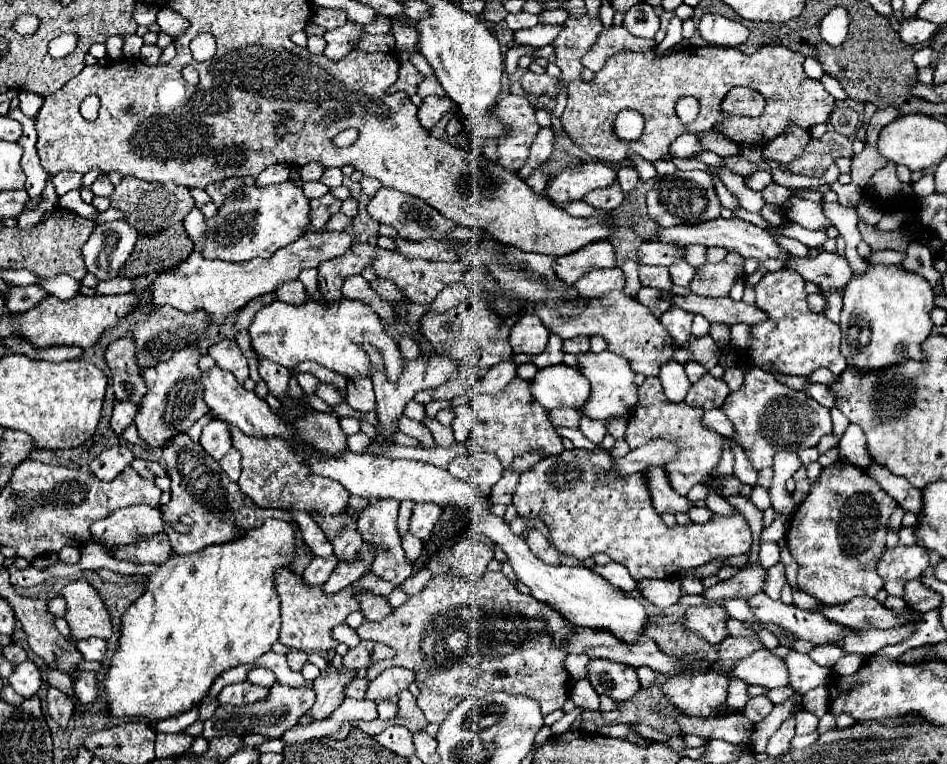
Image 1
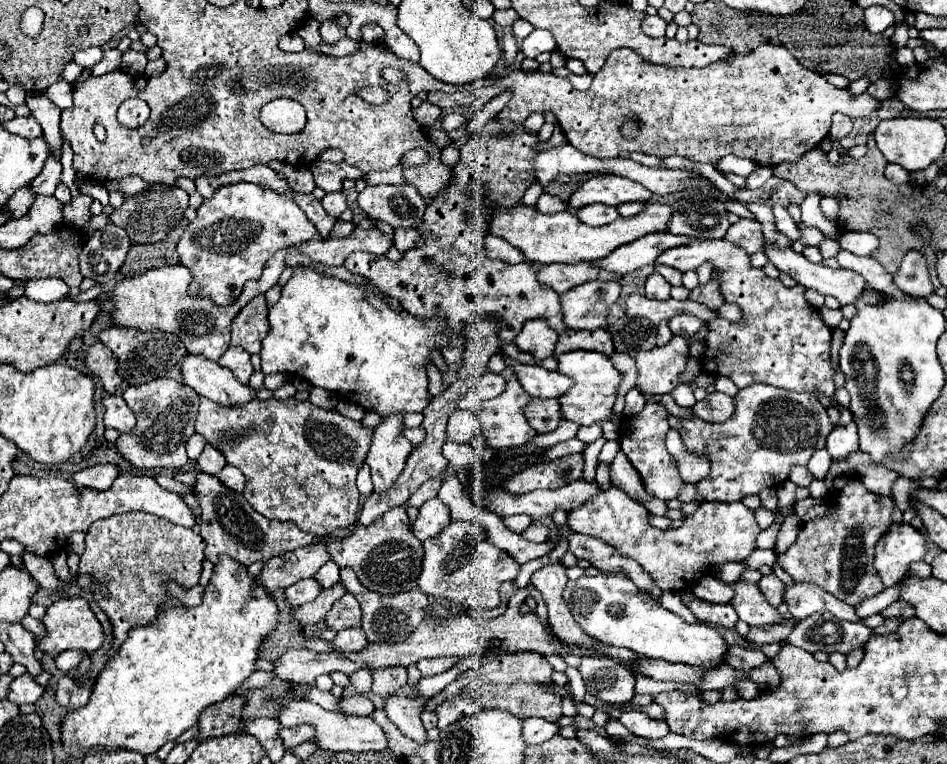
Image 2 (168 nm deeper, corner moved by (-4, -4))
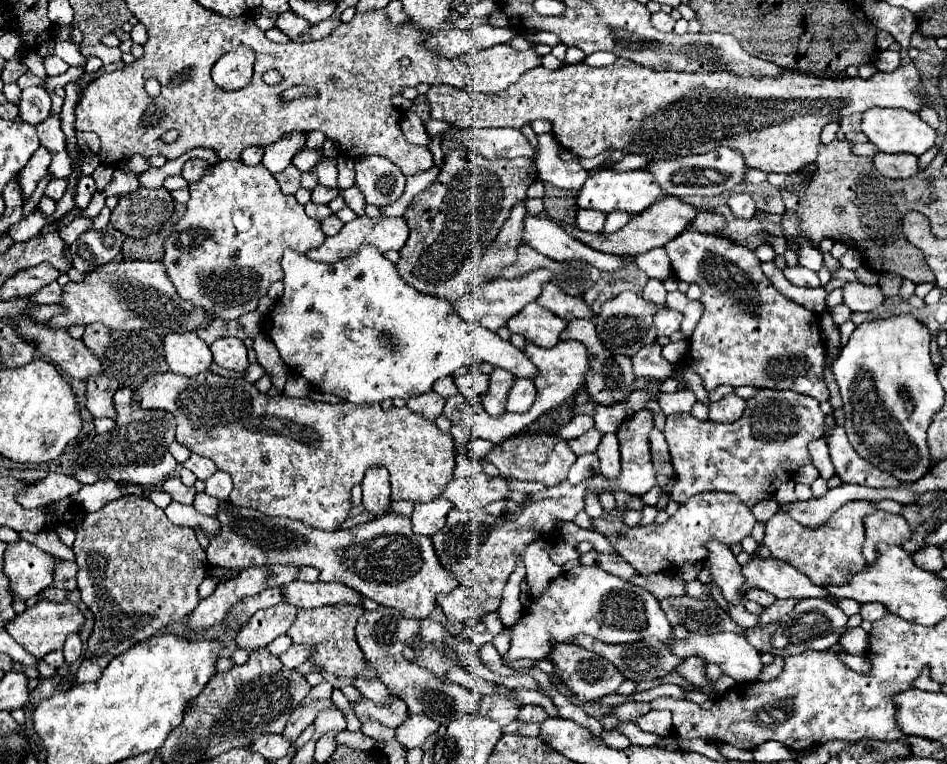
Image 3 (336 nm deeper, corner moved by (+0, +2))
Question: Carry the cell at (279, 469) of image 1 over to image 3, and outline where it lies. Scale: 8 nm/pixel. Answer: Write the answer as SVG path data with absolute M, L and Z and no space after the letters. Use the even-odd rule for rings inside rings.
M163 372L155 374L133 392L133 408L165 410L173 414L177 428L175 440L187 446L193 454L211 458L217 470L223 470L233 480L233 492L229 500L241 508L253 508L267 516L287 516L301 520L313 528L337 530L339 524L351 512L351 488L363 482L365 470L371 466L383 466L389 470L391 500L429 502L445 490L453 478L455 446L451 434L441 432L435 422L429 422L423 414L411 412L407 406L391 406L383 410L377 402L357 406L351 402L313 402L309 398L293 396L267 396L243 378L225 378L219 374L199 374L197 378L185 378L181 374Z

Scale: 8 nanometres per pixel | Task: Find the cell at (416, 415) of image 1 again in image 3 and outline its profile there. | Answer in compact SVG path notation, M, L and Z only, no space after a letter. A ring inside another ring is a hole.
M361 246L355 254L347 256L347 258L341 258L333 264L325 264L325 262L317 262L317 260L311 260L307 258L307 254L299 254L299 252L293 252L293 250L285 250L283 252L283 258L281 258L281 268L285 272L283 276L283 282L285 282L285 292L281 296L281 300L277 302L275 310L271 312L271 328L269 328L269 338L273 340L273 344L277 346L283 362L289 366L289 368L297 368L297 374L301 374L303 378L307 378L311 382L311 386L315 386L319 392L329 392L333 396L339 396L347 402L353 402L353 404L363 404L363 402L383 402L385 398L413 398L413 396L421 396L425 392L431 390L431 386L435 384L435 380L439 378L445 378L445 376L451 376L455 374L459 368L469 368L473 366L475 362L489 362L493 366L499 366L499 368L505 368L509 370L513 376L519 376L519 378L533 378L533 374L537 374L537 368L533 366L533 362L523 354L523 350L515 348L511 342L499 338L495 332L489 332L485 330L483 326L473 326L469 322L465 322L455 310L453 306L443 300L443 298L437 298L437 296L427 296L427 294L421 294L417 292L415 288L411 288L409 284L405 284L395 268L393 262L389 262L375 246Z

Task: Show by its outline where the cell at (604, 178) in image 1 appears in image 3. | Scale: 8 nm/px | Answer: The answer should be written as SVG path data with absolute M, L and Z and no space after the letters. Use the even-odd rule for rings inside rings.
M601 170L595 176L587 178L585 186L579 190L577 196L577 206L579 208L591 208L591 210L599 210L603 214L609 214L613 210L621 210L627 212L631 216L641 214L643 210L647 210L659 196L663 196L661 186L655 182L653 174L647 170L633 170L633 172L615 172L615 170Z

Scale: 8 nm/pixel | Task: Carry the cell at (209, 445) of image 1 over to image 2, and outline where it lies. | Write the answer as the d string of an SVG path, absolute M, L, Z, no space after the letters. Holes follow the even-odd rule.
M207 444L201 456L197 458L197 468L201 468L207 474L219 474L225 464L225 456L221 456L221 452L217 452L217 448L213 448L211 444Z

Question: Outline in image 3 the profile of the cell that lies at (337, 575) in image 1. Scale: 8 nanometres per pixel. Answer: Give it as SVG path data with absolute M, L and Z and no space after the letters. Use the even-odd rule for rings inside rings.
M277 604L265 610L259 610L245 628L241 628L235 636L235 644L243 650L257 650L273 642L277 636L285 634L293 624L299 608L289 604Z

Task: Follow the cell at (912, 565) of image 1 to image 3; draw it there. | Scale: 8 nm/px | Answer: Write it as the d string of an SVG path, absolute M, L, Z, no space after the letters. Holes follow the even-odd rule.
M877 510L869 516L865 516L865 544L863 544L865 560L867 562L875 560L875 556L877 556L875 544L877 542L901 546L903 540L911 538L909 534L911 534L911 528L905 522L905 518L899 514L889 514L889 512Z

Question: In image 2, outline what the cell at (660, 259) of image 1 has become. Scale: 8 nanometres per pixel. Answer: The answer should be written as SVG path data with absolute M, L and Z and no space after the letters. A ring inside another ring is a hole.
M695 240L693 244L665 250L655 264L687 272L699 268L705 260L711 260L715 270L721 272L721 292L725 300L739 304L743 310L743 318L735 324L729 320L709 324L707 350L703 354L705 372L729 376L737 388L763 382L785 390L819 390L833 396L835 368L831 366L831 328L823 324L817 308L805 300L805 290L799 284L787 288L781 280L765 276L761 268L749 264L749 256L741 248L727 240Z

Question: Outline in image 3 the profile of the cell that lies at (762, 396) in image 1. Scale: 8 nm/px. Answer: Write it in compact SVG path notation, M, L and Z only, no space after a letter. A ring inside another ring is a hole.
M759 390L755 398L747 400L745 414L731 424L715 424L715 422L701 422L691 414L677 414L669 416L665 422L665 440L669 446L671 462L675 468L675 484L669 492L669 498L675 502L683 502L693 494L707 492L707 490L721 490L721 492L731 492L745 506L753 508L757 502L771 498L777 488L791 480L793 474L811 462L807 444L811 440L817 440L825 432L825 414L819 408L819 402L811 396L797 394L791 390Z

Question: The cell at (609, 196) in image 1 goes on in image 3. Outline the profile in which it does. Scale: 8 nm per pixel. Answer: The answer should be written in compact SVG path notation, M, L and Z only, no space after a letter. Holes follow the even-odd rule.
M577 210L577 228L583 232L603 232L605 214L597 210Z

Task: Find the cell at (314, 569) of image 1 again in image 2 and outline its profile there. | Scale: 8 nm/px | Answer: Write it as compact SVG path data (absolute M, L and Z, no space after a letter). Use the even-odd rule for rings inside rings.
M309 578L309 580L301 580L301 582L293 584L293 586L289 586L285 590L285 596L287 596L291 606L301 606L305 602L315 600L321 590L323 590L323 586L315 578Z

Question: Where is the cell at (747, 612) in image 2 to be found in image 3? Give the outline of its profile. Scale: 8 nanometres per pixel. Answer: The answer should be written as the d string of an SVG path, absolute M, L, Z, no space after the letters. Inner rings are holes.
M707 542L705 546L709 550L709 558L705 560L705 564L711 570L713 582L721 588L721 592L725 594L725 598L729 602L733 602L733 604L743 602L739 588L743 586L745 578L741 574L741 566L735 560L735 554L731 552L731 548L721 542Z

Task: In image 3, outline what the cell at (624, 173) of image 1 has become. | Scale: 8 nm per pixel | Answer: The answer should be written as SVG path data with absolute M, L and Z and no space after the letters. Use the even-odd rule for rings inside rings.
M613 212L613 214L609 214L607 216L607 222L605 222L605 234L609 234L609 232L617 232L619 228L623 228L627 222L629 222L631 218L629 218L629 214L625 216L625 214L621 214L621 212Z

